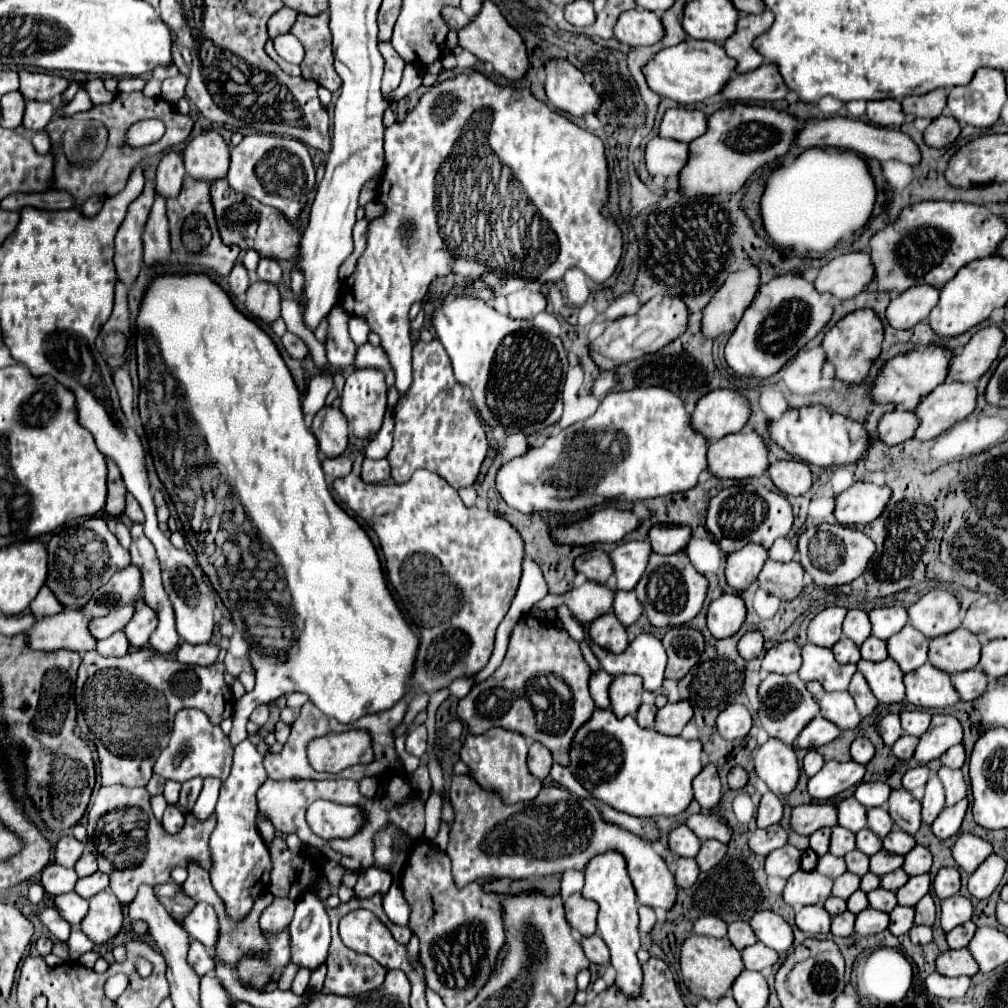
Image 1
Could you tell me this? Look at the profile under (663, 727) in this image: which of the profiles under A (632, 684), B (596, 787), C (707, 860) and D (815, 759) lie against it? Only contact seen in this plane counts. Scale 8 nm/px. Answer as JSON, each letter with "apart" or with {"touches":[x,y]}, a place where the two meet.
{"A":"apart","B":{"touches":[664,733]},"C":"apart","D":"apart"}

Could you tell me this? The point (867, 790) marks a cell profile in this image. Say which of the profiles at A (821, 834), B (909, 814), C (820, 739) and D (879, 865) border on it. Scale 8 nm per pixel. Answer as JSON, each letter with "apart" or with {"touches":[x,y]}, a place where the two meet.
{"A":"apart","B":{"touches":[888,797]},"C":"apart","D":"apart"}

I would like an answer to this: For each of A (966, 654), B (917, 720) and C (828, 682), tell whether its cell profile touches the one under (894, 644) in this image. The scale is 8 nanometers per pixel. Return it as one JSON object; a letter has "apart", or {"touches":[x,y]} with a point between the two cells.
{"A":{"touches":[926,650]},"B":"apart","C":"apart"}

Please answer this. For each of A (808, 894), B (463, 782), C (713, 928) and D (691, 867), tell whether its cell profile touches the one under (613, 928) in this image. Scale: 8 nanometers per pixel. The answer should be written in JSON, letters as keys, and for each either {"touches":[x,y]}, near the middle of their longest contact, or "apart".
{"A":"apart","B":{"touches":[625,865]},"C":"apart","D":"apart"}

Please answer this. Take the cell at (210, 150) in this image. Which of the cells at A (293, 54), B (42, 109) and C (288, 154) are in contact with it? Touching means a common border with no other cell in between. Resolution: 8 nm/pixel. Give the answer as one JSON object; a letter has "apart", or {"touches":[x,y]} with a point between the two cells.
{"A":"apart","B":"apart","C":{"touches":[229,162]}}

